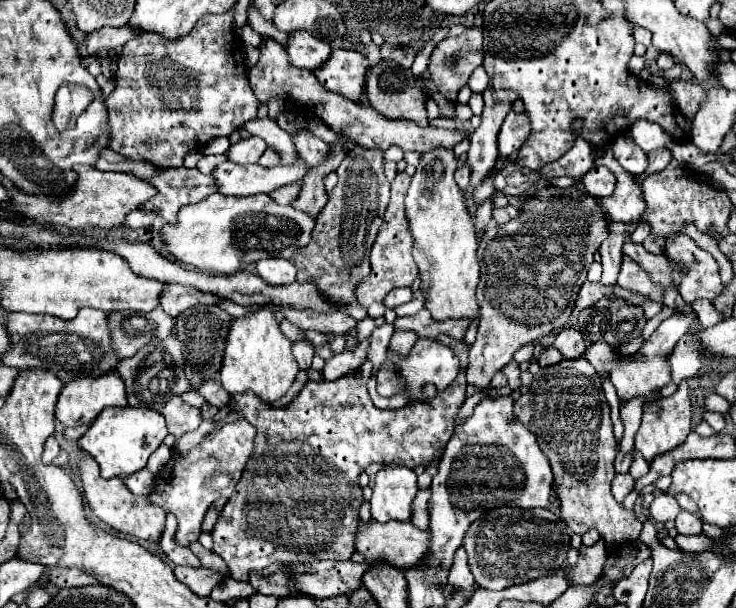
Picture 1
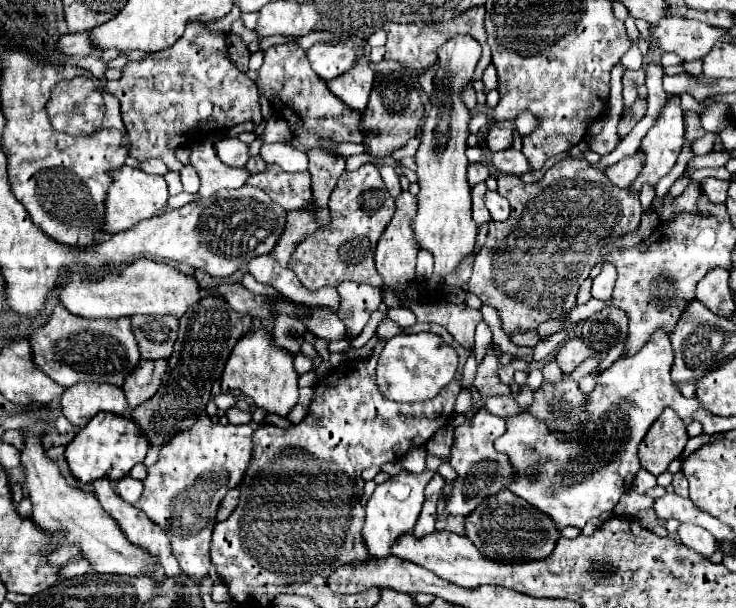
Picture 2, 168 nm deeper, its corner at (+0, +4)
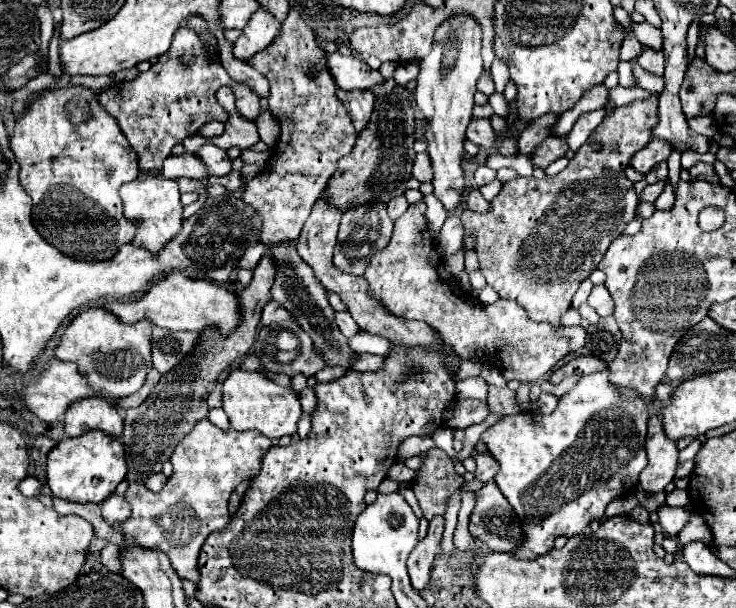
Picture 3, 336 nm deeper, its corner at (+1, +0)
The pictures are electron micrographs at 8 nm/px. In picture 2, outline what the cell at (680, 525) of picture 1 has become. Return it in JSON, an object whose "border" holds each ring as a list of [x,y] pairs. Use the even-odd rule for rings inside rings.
{"border":[[[683,523],[679,527],[679,539],[681,539],[683,545],[687,545],[689,549],[695,549],[703,557],[711,557],[715,553],[717,539],[709,531],[705,531],[705,529],[697,527],[697,525]]]}

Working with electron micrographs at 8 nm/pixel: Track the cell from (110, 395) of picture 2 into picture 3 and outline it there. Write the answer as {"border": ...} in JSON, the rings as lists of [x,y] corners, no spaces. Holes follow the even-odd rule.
{"border":[[[86,397],[80,401],[72,401],[66,409],[64,431],[68,437],[78,437],[88,433],[90,429],[100,429],[108,435],[120,437],[120,429],[124,427],[124,419],[118,409],[100,397]]]}

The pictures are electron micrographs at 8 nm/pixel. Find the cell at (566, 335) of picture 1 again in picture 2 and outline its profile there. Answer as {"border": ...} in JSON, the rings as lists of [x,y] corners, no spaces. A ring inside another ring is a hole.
{"border":[[[571,339],[565,345],[561,345],[557,353],[557,363],[565,375],[569,375],[577,365],[581,365],[585,359],[597,357],[597,351],[589,349],[581,339]]]}

